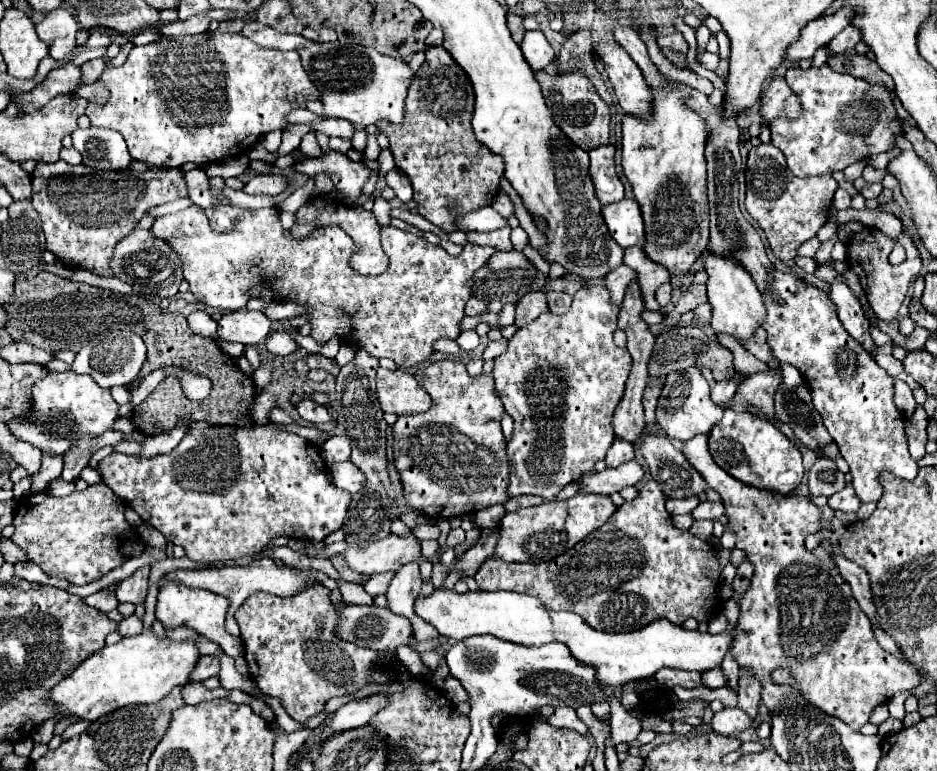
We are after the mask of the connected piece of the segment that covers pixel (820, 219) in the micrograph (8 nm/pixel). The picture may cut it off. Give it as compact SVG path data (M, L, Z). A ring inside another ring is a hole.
M760 144L750 150L746 164L746 210L766 232L770 248L778 260L792 260L800 244L814 238L826 222L832 196L838 184L830 174L796 178L784 160L784 154L772 144Z

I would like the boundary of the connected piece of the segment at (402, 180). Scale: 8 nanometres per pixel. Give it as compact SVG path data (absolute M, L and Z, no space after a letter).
M390 170L386 174L386 184L394 190L394 194L406 204L412 200L412 186L410 186L410 180L400 172L400 170Z

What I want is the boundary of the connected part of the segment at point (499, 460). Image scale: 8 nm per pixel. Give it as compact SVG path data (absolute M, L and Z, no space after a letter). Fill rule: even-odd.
M438 360L420 368L416 372L416 380L432 396L432 408L424 414L398 416L394 424L394 466L400 474L406 504L412 510L434 520L474 514L482 508L504 504L508 500L508 456L506 440L500 428L504 406L496 396L492 374L482 374L478 380L474 380L468 376L464 362Z

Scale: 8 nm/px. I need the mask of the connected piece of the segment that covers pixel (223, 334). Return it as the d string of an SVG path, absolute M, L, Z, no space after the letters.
M252 310L226 312L218 320L218 338L240 342L244 346L260 344L260 340L266 340L270 332L272 332L272 320L262 312Z

